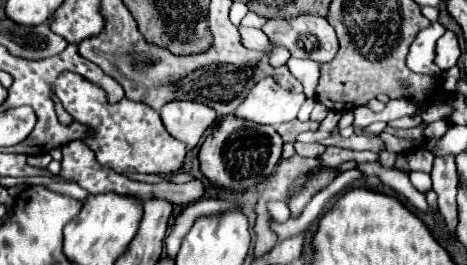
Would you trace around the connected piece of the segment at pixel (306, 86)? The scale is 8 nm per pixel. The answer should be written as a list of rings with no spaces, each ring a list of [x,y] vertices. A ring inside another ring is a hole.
[[[290,58],[288,68],[300,80],[305,96],[314,98],[316,95],[316,82],[320,77],[320,64],[310,58]]]

